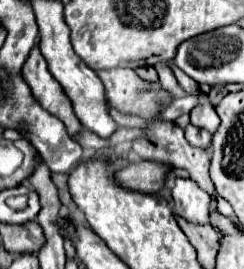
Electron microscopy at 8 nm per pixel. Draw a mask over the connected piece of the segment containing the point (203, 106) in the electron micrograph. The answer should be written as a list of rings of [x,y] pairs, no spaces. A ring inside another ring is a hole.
[[[200,96],[198,98],[198,104],[192,108],[190,112],[190,122],[194,126],[200,126],[200,128],[206,128],[208,132],[216,132],[216,128],[220,126],[220,120],[218,120],[218,114],[214,110],[214,106],[210,104],[210,100],[206,96]]]

